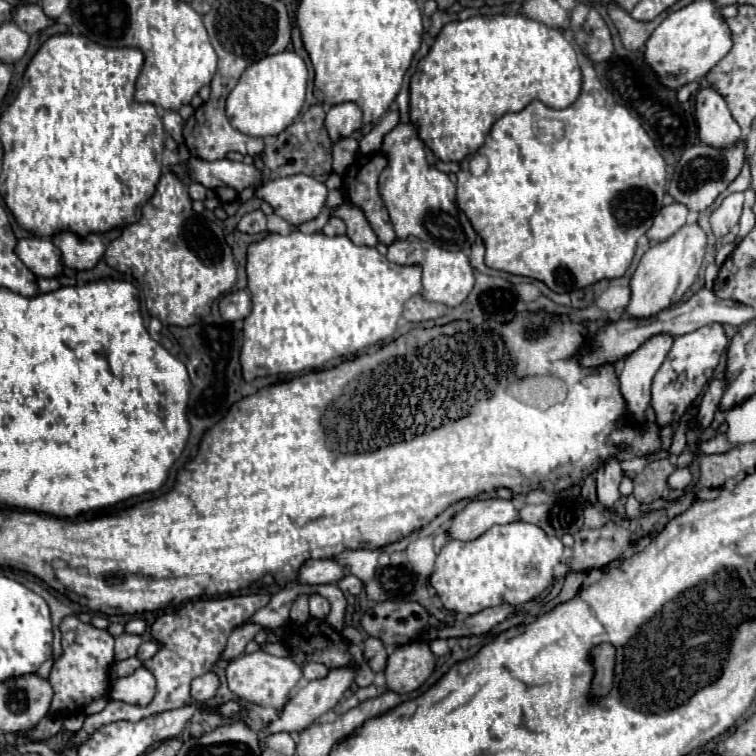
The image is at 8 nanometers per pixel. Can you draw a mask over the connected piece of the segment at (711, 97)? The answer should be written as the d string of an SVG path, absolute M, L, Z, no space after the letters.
M705 86L695 98L695 116L699 122L699 138L703 144L725 148L741 140L741 128L733 120L725 98L713 88Z

